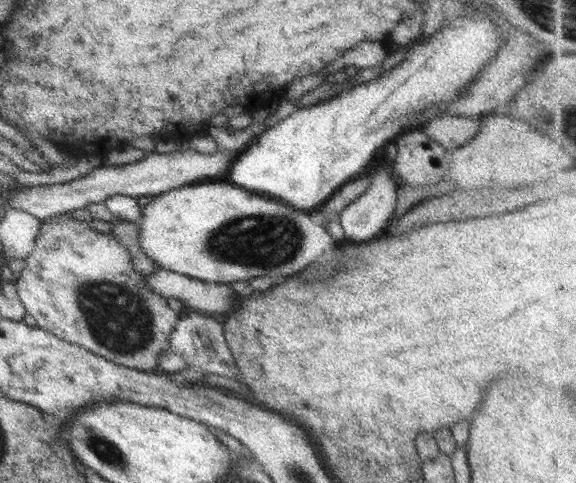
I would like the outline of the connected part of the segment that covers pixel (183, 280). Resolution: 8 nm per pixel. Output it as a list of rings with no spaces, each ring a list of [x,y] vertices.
[[[155,268],[151,274],[145,274],[144,279],[152,291],[160,294],[164,299],[177,298],[184,306],[184,311],[195,311],[204,315],[221,314],[234,307],[236,298],[239,296],[231,288],[231,283],[219,284],[217,282],[207,282],[183,276],[181,273],[166,269]]]

